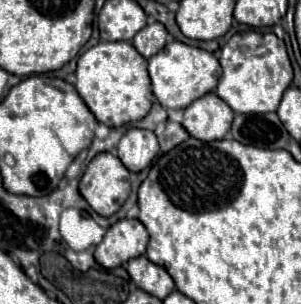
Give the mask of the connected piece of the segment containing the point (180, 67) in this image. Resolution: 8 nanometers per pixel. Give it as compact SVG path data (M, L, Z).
M171 41L165 45L165 49L161 49L149 59L149 75L153 95L165 109L185 109L199 97L215 91L221 75L221 65L217 57L209 51L185 45L181 41Z

